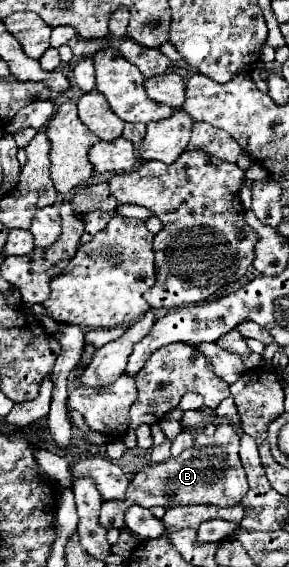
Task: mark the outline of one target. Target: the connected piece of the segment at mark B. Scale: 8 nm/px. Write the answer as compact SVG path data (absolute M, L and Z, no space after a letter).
M218 424L214 436L198 434L192 448L182 452L182 456L168 458L160 464L148 464L138 470L128 486L124 500L106 500L100 510L98 522L104 528L124 528L124 514L132 504L142 504L142 508L152 506L190 506L190 504L214 504L214 506L236 506L248 492L248 482L244 468L238 458L240 436L230 424Z

